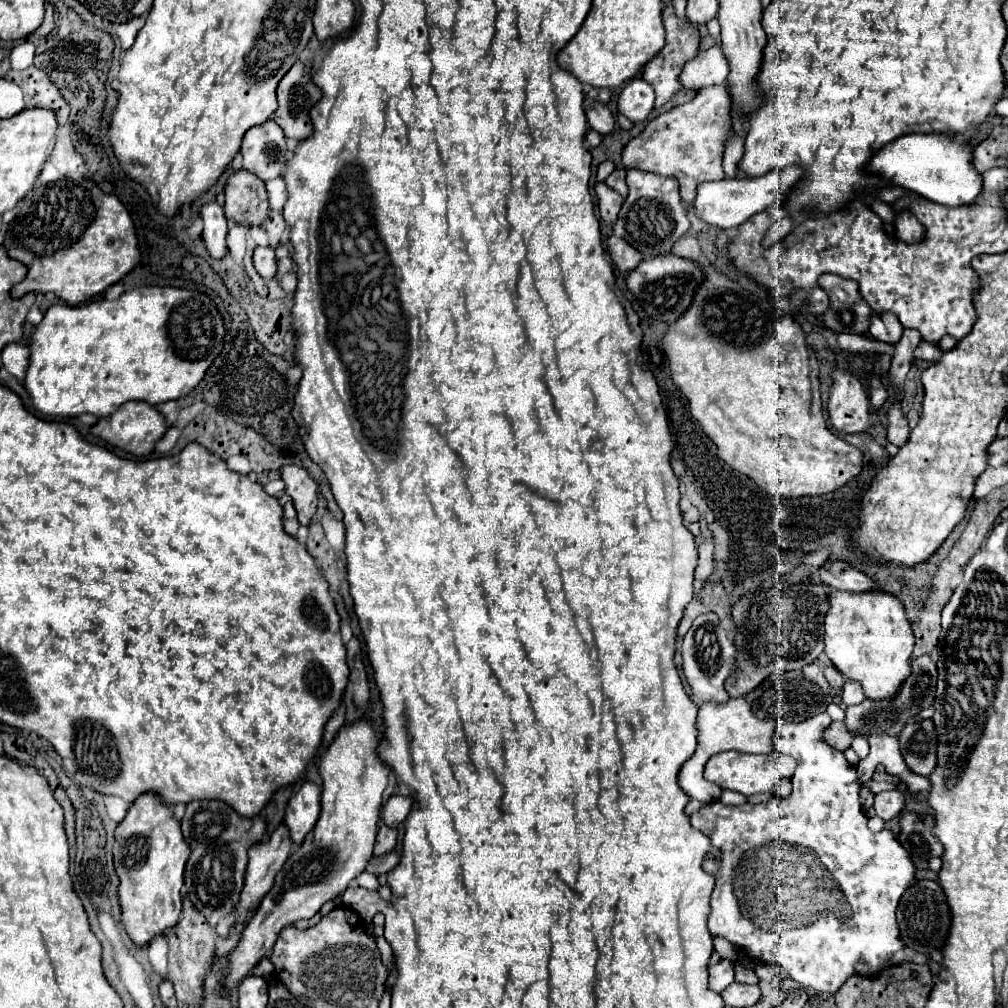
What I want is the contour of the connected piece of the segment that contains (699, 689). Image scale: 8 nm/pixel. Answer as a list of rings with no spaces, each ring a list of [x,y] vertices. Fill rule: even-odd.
[[[713,612],[701,614],[695,618],[693,626],[683,638],[683,672],[691,686],[691,696],[697,704],[713,702],[713,704],[725,704],[729,700],[729,694],[723,688],[723,682],[727,676],[737,672],[737,648],[727,638],[727,632],[719,626],[719,618]]]

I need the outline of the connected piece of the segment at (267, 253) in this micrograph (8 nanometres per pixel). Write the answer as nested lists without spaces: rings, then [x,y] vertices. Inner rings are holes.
[[[255,248],[253,264],[255,264],[255,270],[265,280],[275,278],[275,274],[277,274],[277,260],[275,260],[275,250],[273,248]]]

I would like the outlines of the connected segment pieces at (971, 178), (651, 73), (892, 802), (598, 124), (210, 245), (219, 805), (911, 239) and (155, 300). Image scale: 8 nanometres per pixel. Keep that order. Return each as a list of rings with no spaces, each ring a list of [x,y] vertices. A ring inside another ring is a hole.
[[[903,136],[887,144],[887,148],[883,148],[879,156],[875,156],[875,168],[879,168],[883,176],[891,176],[891,180],[895,180],[895,186],[903,186],[937,204],[951,208],[971,204],[983,188],[981,176],[975,172],[975,168],[971,168],[971,148],[967,144],[957,144],[953,136]]]
[[[671,4],[665,6],[665,20],[663,20],[663,24],[665,24],[665,32],[667,32],[667,38],[665,38],[667,44],[665,44],[663,50],[645,66],[643,78],[653,86],[655,96],[657,96],[655,102],[667,104],[667,102],[669,102],[675,94],[679,94],[681,88],[683,88],[681,82],[679,82],[679,74],[681,74],[683,66],[685,66],[691,58],[695,58],[695,54],[697,54],[697,48],[699,48],[699,32],[697,32],[695,26],[681,24],[681,22],[677,20],[677,16],[675,16]]]
[[[887,790],[875,796],[875,814],[883,820],[891,820],[905,808],[905,796],[901,790]]]
[[[595,102],[591,106],[585,108],[585,114],[587,114],[587,122],[593,130],[597,130],[599,134],[609,134],[615,126],[615,118],[611,114],[611,110],[601,104],[601,102]]]
[[[211,200],[203,204],[201,208],[201,218],[203,218],[203,240],[213,258],[223,258],[227,254],[227,218],[223,214],[223,208],[217,204],[217,200]]]
[[[193,800],[187,804],[181,828],[191,846],[191,856],[185,868],[187,894],[207,922],[217,926],[221,918],[239,906],[239,894],[243,890],[243,878],[247,872],[247,850],[265,836],[265,818],[261,814],[245,818],[223,800]]]
[[[901,212],[895,220],[895,234],[905,244],[919,244],[923,240],[925,228],[917,222],[917,218],[911,212]]]
[[[139,286],[139,288],[131,290],[131,292],[121,294],[113,302],[109,302],[109,300],[93,300],[93,302],[81,304],[81,306],[53,304],[45,312],[45,318],[37,326],[37,330],[33,334],[33,340],[29,344],[31,356],[29,356],[29,370],[27,370],[27,376],[25,376],[25,388],[31,394],[33,406],[39,412],[49,414],[49,416],[79,416],[83,412],[97,414],[97,416],[111,416],[115,412],[115,408],[119,408],[121,404],[125,404],[129,400],[145,400],[149,404],[161,404],[161,402],[167,402],[167,400],[177,400],[181,396],[187,396],[205,378],[209,366],[215,362],[217,352],[221,354],[223,342],[225,342],[223,316],[217,310],[217,306],[211,300],[211,296],[207,296],[203,292],[197,292],[197,290],[173,288],[173,286]]]

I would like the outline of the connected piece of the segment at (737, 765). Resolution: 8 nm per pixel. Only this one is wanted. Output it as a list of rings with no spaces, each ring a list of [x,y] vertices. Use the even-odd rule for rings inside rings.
[[[733,750],[709,758],[705,778],[723,790],[735,790],[745,796],[771,792],[779,780],[767,754],[741,754]]]

